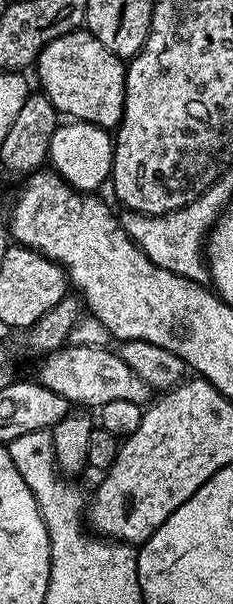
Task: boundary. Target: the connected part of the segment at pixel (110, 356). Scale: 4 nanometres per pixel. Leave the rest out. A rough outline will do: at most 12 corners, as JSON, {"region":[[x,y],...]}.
{"region":[[67,344],[41,360],[41,384],[75,406],[152,391],[109,348]]}

